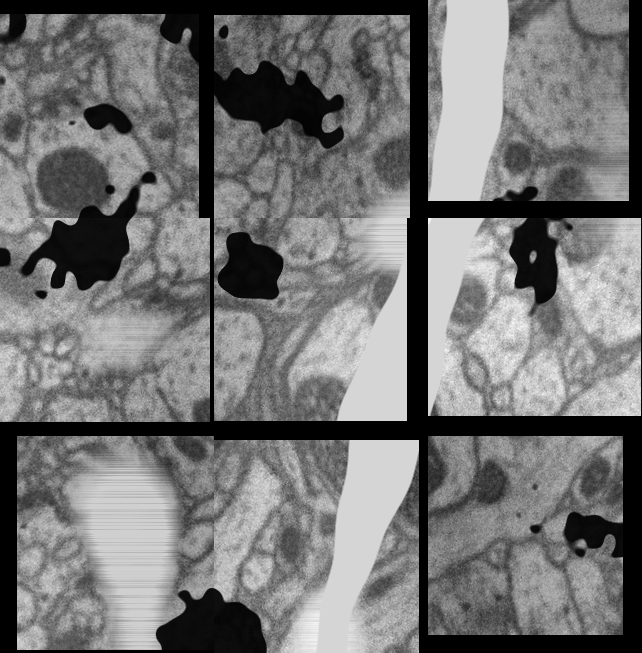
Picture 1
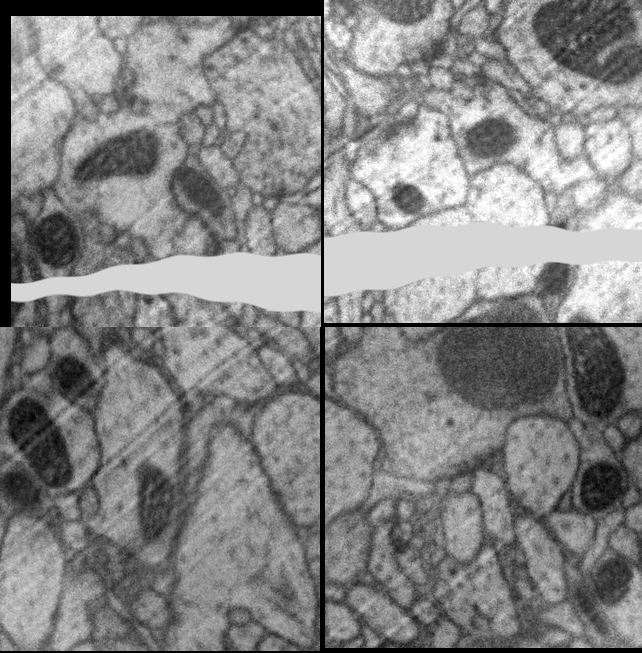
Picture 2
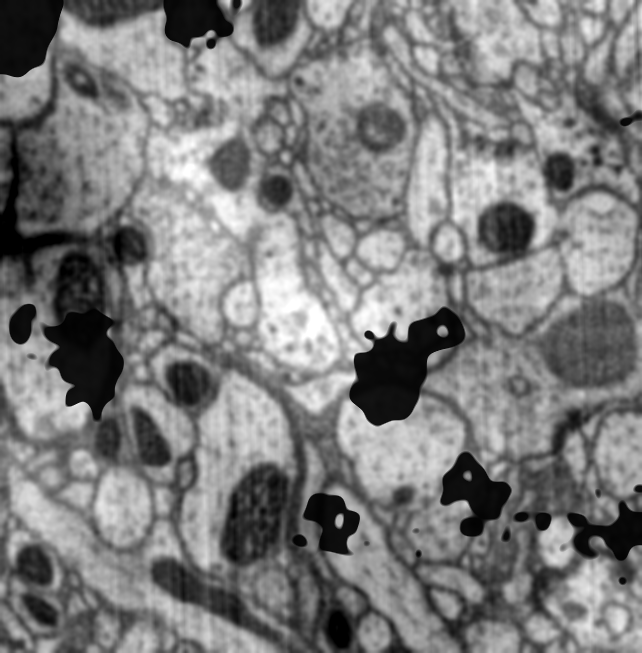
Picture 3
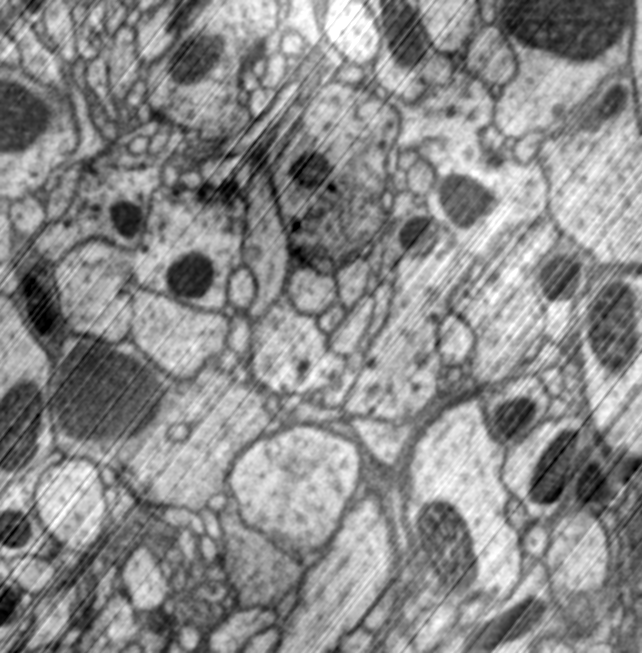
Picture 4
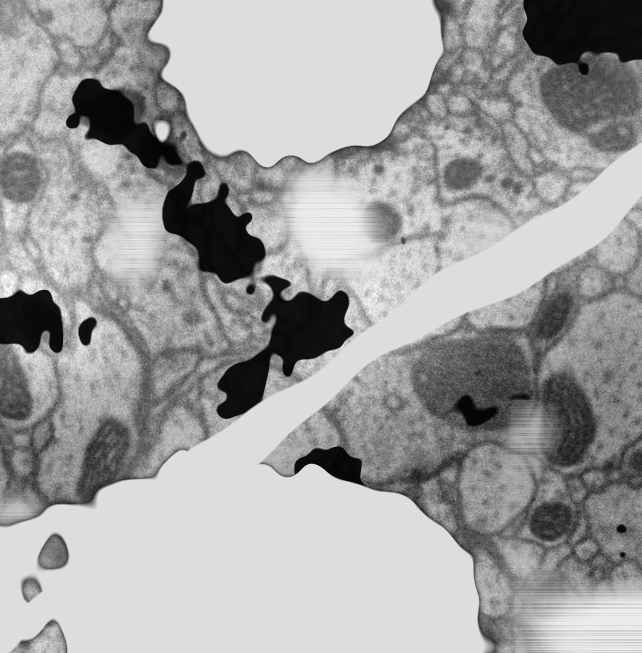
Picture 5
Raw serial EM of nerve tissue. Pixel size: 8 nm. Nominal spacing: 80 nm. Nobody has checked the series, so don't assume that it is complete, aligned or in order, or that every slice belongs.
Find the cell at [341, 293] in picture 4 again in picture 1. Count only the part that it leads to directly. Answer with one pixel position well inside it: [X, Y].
[261, 178]

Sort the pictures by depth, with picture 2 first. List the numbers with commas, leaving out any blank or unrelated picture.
2, 5, 4, 3, 1

